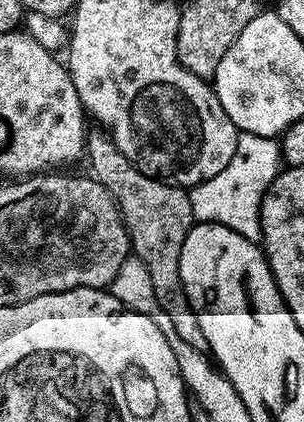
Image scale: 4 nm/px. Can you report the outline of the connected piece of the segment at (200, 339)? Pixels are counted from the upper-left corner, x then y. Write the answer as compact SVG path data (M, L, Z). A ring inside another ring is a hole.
M92 127L86 133L86 162L90 168L91 176L96 178L98 183L110 191L110 195L116 200L116 206L120 212L120 218L124 220L124 226L128 232L128 244L131 256L142 259L142 264L146 266L146 272L150 275L150 280L154 287L154 296L158 298L158 307L166 311L166 316L170 319L170 324L174 326L174 332L190 347L198 351L208 353L206 335L202 335L202 327L198 323L198 315L194 307L190 307L190 299L186 295L186 287L182 287L182 275L180 274L180 260L182 259L182 243L186 243L186 235L192 230L194 218L187 188L174 185L170 181L161 181L159 177L147 177L142 171L138 171L136 166L118 151L118 147L112 142L111 137L99 127Z

